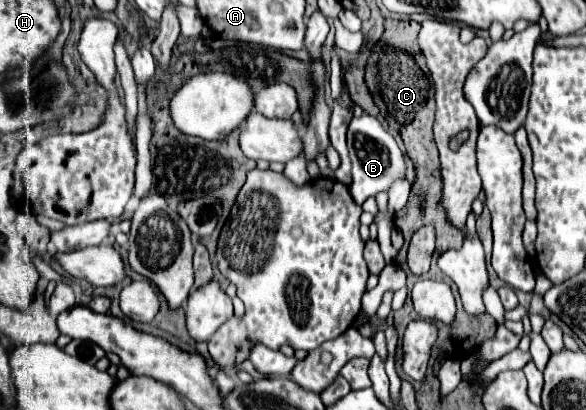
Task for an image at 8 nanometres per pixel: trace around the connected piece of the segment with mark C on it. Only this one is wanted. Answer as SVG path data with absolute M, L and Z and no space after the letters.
M388 18L385 20L384 27L385 30L381 40L371 48L371 56L369 56L367 64L365 64L365 84L367 84L369 92L371 92L371 96L373 96L375 104L377 104L377 108L381 110L381 116L383 116L383 118L389 118L389 116L391 116L391 124L389 124L389 126L395 128L395 130L403 136L403 144L405 144L405 148L407 148L407 156L413 160L413 164L415 164L415 174L417 174L407 206L403 208L403 212L395 214L395 226L405 234L405 246L399 250L395 263L406 272L407 289L409 292L405 306L403 306L399 312L395 312L395 328L397 328L398 332L395 369L398 376L404 379L402 377L402 369L400 368L400 355L403 355L400 347L401 341L405 332L405 326L407 326L411 320L417 318L410 298L410 291L417 281L417 276L410 272L406 262L407 250L405 250L405 248L407 248L407 244L409 244L409 238L413 236L413 232L415 232L419 226L423 226L423 224L427 224L427 222L433 222L435 228L437 228L437 244L443 244L443 250L437 248L435 254L441 254L441 252L445 252L445 250L449 250L449 248L461 248L463 236L461 236L461 232L459 232L457 228L451 228L451 222L447 220L447 216L445 216L445 212L443 212L443 206L441 206L439 154L437 154L437 148L435 148L435 142L433 142L433 130L431 130L435 120L435 91L431 90L429 92L431 84L429 84L429 78L427 78L425 74L430 76L430 72L417 43L421 26L414 20L394 21L392 18Z

